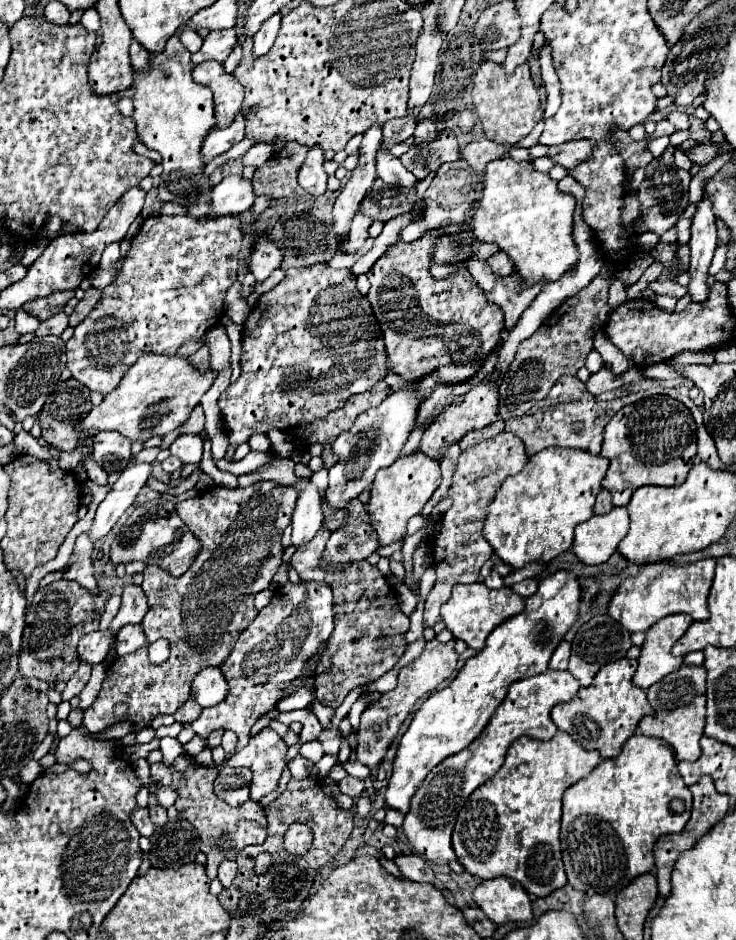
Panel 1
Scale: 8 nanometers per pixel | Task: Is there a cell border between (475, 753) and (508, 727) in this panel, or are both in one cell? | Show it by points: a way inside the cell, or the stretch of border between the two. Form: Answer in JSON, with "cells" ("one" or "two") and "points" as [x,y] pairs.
{"cells":"one","points":[[492,744]]}

